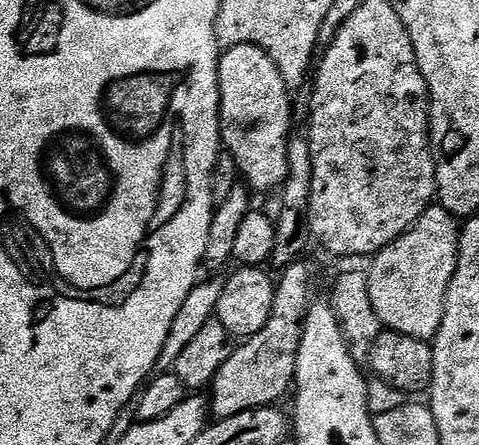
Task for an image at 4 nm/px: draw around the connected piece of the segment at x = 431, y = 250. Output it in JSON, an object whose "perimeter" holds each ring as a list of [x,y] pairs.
{"perimeter":[[[430,205],[418,217],[412,229],[404,231],[392,245],[372,256],[373,268],[368,268],[367,271],[371,305],[375,305],[375,313],[381,318],[382,324],[388,330],[398,331],[407,337],[426,341],[436,339],[445,312],[445,298],[455,277],[459,256],[461,256],[461,227],[458,220],[440,205]]]}

